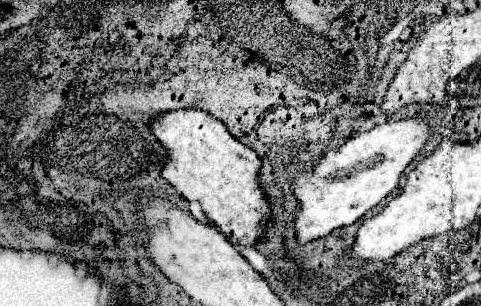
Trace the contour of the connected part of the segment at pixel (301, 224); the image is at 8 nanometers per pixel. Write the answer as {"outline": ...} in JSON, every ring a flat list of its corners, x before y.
{"outline":[[414,115,356,133,344,145,328,151,314,171,294,179,294,193,302,203,302,211,296,215,296,239,308,243,364,217,398,187,404,169,430,139,432,127,424,117]]}

